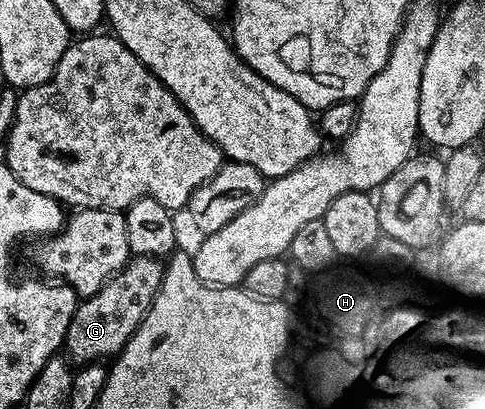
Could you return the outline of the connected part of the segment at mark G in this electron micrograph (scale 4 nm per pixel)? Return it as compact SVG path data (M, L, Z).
M132 255L92 296L80 299L68 324L65 352L67 350L73 359L79 360L75 362L103 362L106 356L118 356L157 294L163 280L163 269L164 265L154 256Z

